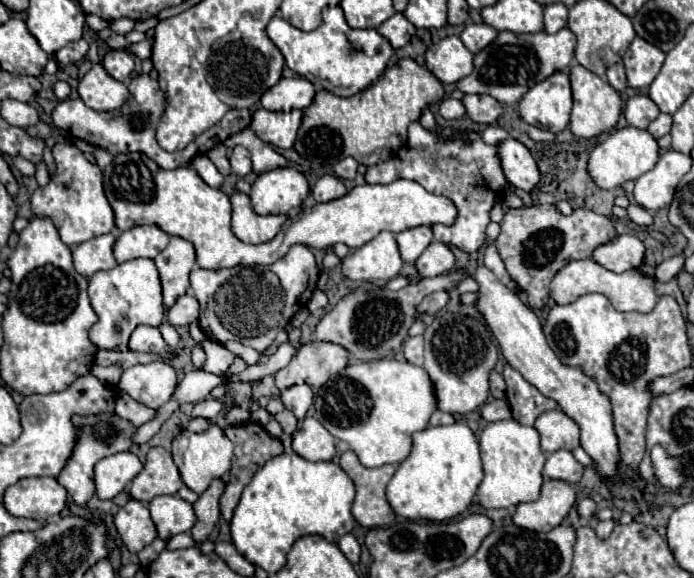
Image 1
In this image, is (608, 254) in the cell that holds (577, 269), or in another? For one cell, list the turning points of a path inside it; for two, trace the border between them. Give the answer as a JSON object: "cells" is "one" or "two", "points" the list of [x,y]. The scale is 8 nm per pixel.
{"cells":"two","points":[[592,257],[600,266],[616,274],[631,270],[632,268],[639,268]]}

